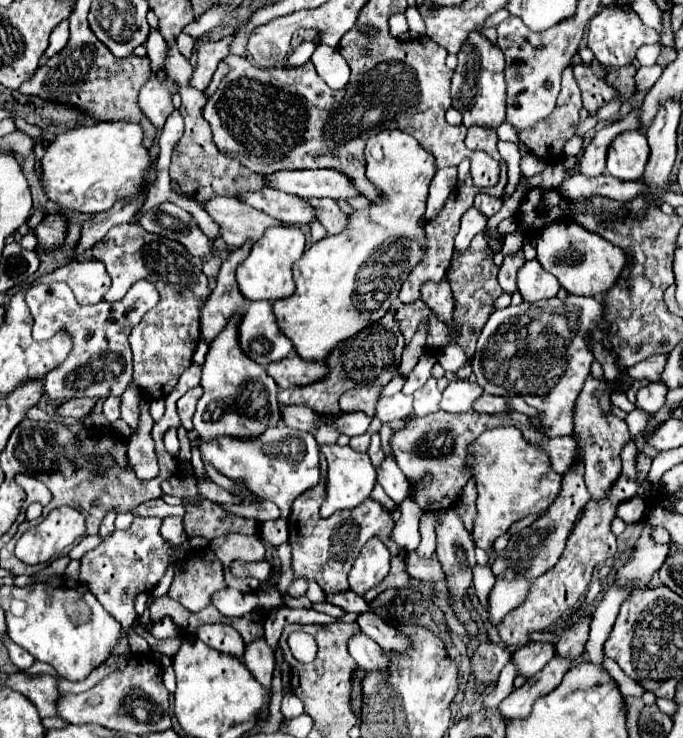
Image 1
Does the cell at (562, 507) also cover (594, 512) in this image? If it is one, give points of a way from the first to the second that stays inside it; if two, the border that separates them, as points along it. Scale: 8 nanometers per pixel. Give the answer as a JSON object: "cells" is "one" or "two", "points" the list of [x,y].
{"cells":"two","points":[[557,562],[565,551],[566,541],[571,535],[571,530],[579,521],[583,508],[591,500]]}

